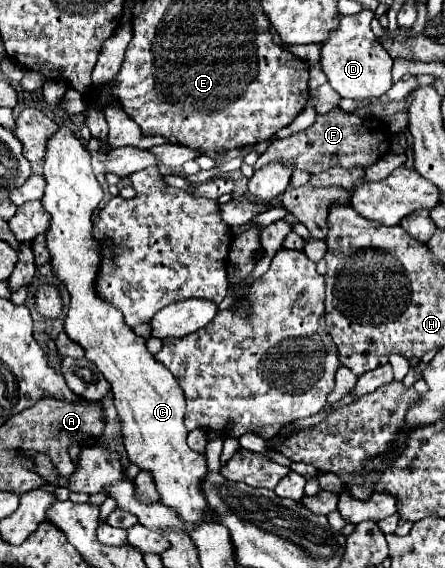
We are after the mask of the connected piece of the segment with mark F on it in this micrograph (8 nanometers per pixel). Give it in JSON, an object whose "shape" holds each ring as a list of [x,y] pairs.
{"shape":[[[334,107],[330,113],[318,115],[312,127],[270,143],[270,147],[258,157],[254,169],[260,169],[270,161],[288,161],[288,159],[294,159],[296,169],[308,173],[320,173],[334,165],[344,169],[354,169],[354,167],[368,169],[372,163],[376,163],[390,151],[390,139],[392,139],[390,131],[386,129],[384,123],[370,125],[368,121],[356,119],[354,113],[346,113],[344,109]]]}

